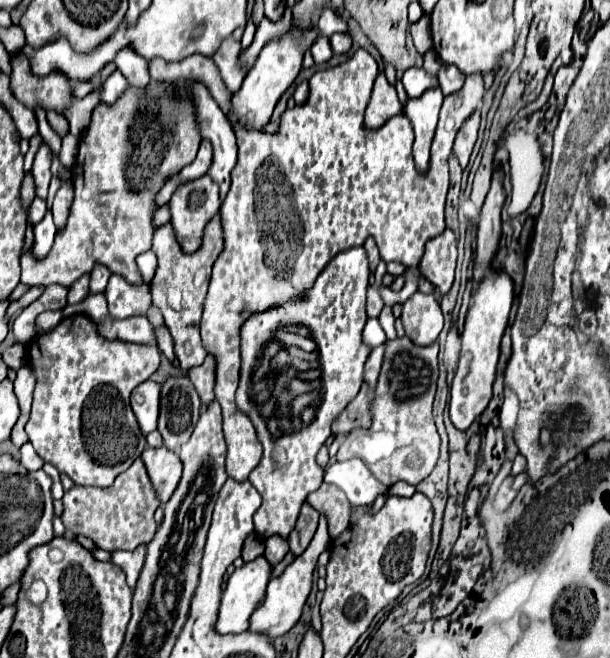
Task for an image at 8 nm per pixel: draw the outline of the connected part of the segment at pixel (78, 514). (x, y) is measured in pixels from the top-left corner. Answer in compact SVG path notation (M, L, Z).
M141 458L133 462L133 466L117 476L111 488L81 488L73 486L63 496L63 524L71 534L83 534L95 542L97 548L113 552L113 550L135 550L141 544L149 544L155 536L157 524L153 520L155 510L161 506L153 484L147 476L145 464Z

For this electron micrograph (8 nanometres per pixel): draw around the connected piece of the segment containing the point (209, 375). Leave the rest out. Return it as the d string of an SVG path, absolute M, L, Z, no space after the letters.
M209 354L201 366L191 368L187 372L187 376L195 384L199 396L201 396L201 402L205 406L211 404L213 398L215 398L215 394L213 394L213 388L215 388L215 366L217 366L217 360L215 360L213 354Z

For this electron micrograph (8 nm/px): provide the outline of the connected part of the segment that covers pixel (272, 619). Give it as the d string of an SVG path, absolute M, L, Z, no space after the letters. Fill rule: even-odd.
M321 516L321 522L319 522L319 528L317 528L317 534L313 538L313 544L309 544L309 548L301 554L301 558L295 558L281 576L277 578L271 578L269 586L267 586L267 592L265 592L265 598L259 602L259 606L255 608L253 616L251 616L251 626L249 630L253 632L261 632L261 634L267 634L269 638L277 638L277 636L283 636L285 632L289 632L297 620L301 618L301 612L303 612L303 606L307 602L307 596L311 592L311 584L313 584L313 568L317 564L317 558L319 554L329 546L329 532L327 532L327 520Z

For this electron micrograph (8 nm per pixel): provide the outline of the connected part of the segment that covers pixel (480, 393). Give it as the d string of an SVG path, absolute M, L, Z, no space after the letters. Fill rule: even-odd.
M495 272L495 280L485 278L481 284L477 284L471 296L471 306L461 334L463 348L461 348L459 368L451 384L451 400L449 400L451 422L459 430L469 428L481 416L481 412L487 408L491 400L491 388L495 382L495 370L499 360L499 344L507 328L511 304L513 304L513 284L509 276L503 272Z

